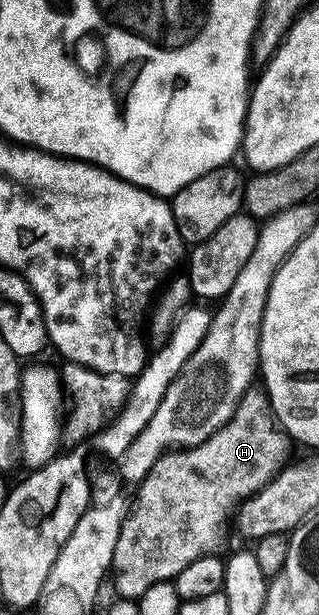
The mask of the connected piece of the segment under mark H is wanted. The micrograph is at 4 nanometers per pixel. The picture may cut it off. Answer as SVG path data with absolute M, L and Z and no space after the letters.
M251 386L240 398L240 402L236 406L232 418L223 428L216 430L199 444L186 446L181 450L167 450L161 453L158 460L150 467L150 473L137 485L138 497L135 498L134 504L132 500L132 503L129 505L122 522L120 538L116 538L116 550L114 551L114 563L112 565L115 593L117 593L119 597L141 598L145 591L148 590L149 587L152 587L154 583L158 581L173 581L174 577L180 574L180 570L184 570L184 566L188 566L196 558L221 553L221 548L226 544L226 532L222 527L224 527L229 520L231 523L236 509L243 501L253 498L262 488L267 488L267 486L273 482L274 477L277 476L283 468L287 467L288 461L291 459L291 457L289 458L290 447L292 447L290 435L286 432L286 429L279 424L278 417L274 415L274 410L270 405L270 397L266 395L261 387Z

